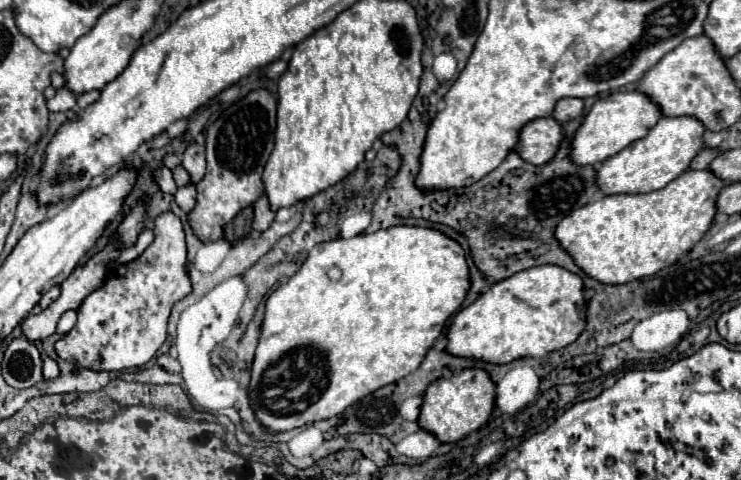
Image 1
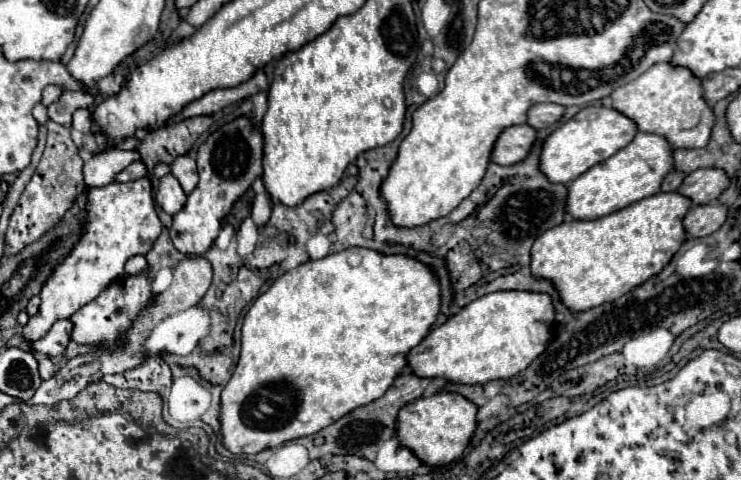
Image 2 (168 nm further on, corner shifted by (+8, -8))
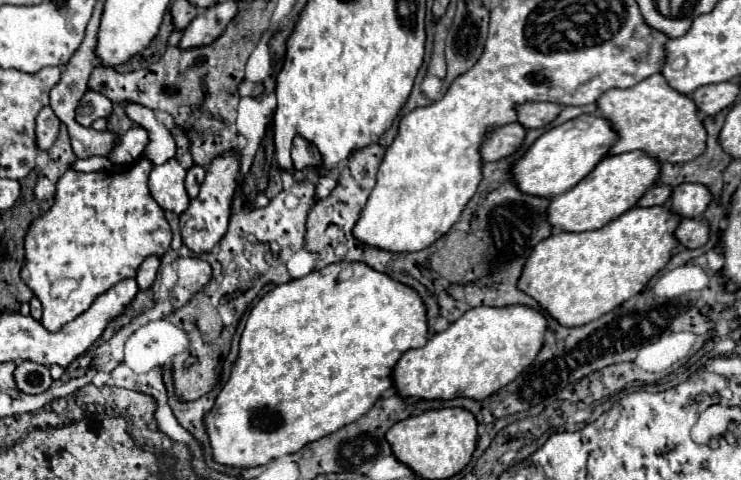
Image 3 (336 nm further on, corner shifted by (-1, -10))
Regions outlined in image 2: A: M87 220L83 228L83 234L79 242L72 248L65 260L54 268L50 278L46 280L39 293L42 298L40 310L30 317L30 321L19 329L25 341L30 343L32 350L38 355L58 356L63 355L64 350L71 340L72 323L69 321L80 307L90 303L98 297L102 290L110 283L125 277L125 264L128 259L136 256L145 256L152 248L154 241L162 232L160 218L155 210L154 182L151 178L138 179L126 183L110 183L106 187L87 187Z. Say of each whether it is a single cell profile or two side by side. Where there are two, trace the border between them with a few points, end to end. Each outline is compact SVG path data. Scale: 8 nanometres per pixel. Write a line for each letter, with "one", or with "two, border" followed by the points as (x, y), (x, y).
A: two, border (68, 319), (62, 318), (58, 320), (40, 338), (30, 343)

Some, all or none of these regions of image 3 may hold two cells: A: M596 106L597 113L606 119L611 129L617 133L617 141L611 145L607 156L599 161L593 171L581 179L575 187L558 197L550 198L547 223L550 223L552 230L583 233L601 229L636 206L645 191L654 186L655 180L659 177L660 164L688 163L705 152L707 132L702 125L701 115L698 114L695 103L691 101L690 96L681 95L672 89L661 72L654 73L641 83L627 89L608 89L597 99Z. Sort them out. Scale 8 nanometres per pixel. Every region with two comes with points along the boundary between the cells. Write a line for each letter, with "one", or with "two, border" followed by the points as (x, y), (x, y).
A: two, border (606, 156), (631, 150), (642, 150), (659, 164)

